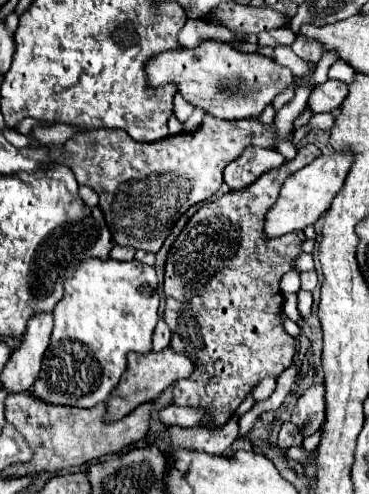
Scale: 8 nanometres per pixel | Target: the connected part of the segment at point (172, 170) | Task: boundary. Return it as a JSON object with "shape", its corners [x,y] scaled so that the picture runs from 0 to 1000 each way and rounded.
{"shape":[[[556,233],[539,261],[523,269],[469,273],[415,289],[371,289],[328,261],[257,261],[203,269],[176,294],[138,294],[138,318],[154,330],[182,334],[214,374],[247,379],[268,395],[268,423],[295,447],[301,472],[317,496],[388,504],[404,512],[425,512],[458,476],[469,451],[528,411],[556,407],[583,395],[583,387],[604,374],[604,342],[626,322],[642,322],[669,296],[740,298],[740,249],[713,253],[702,241],[648,241],[648,245],[599,245],[572,233]]]}

